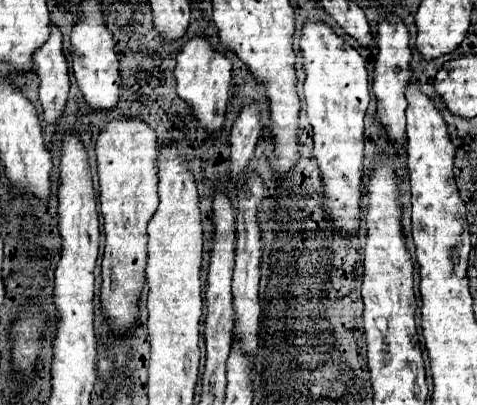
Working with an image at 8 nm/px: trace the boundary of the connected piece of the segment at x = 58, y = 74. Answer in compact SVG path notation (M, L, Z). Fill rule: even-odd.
M50 23L50 37L38 51L34 51L32 59L34 59L36 75L40 77L40 103L42 103L42 109L44 109L44 119L48 123L44 127L44 135L46 135L46 145L50 147L52 133L54 133L54 123L56 123L56 119L60 117L60 113L64 109L64 103L66 103L66 97L68 97L68 87L70 87L68 63L66 63L66 57L62 53L62 33L56 25Z

